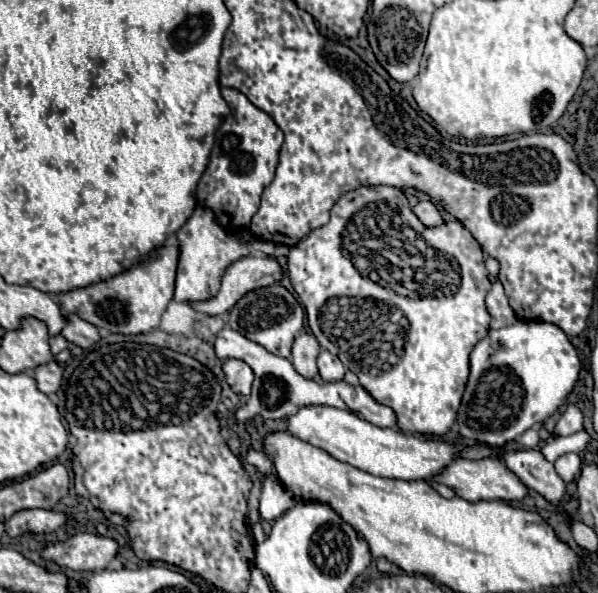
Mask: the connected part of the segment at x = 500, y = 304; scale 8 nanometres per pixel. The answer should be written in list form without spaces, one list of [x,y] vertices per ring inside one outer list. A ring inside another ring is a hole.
[[[498,280],[492,284],[492,290],[486,296],[486,308],[492,316],[490,328],[504,328],[504,326],[510,326],[516,322],[516,314],[510,308],[506,294],[504,294],[504,288]]]

